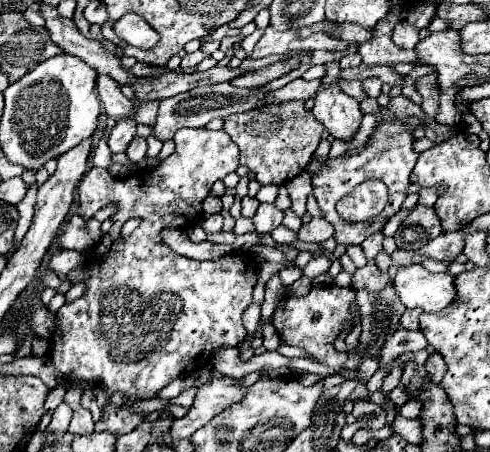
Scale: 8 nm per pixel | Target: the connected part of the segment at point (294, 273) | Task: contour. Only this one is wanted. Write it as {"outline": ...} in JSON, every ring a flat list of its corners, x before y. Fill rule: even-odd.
{"outline":[[289,266,289,268,283,268,281,272,279,272,279,278,281,278,281,282,283,282,283,286,291,286,301,276,301,270,297,268,297,266]]}

